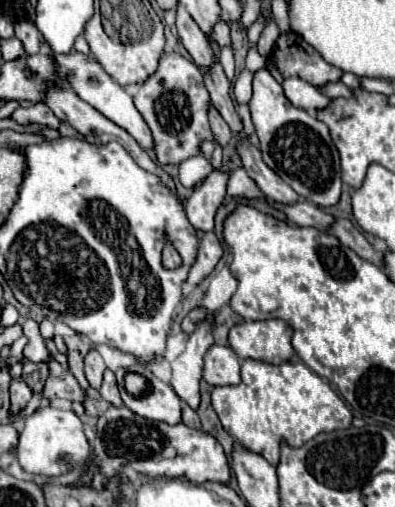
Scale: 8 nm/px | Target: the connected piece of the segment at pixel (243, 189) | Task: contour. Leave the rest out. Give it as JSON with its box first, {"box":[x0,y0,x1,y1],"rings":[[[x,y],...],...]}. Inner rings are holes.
{"box":[227,169,265,201],"rings":[[[235,169],[229,175],[229,183],[227,183],[227,201],[243,201],[243,199],[265,199],[265,195],[259,191],[259,187],[249,179],[249,175],[241,169]]]}

